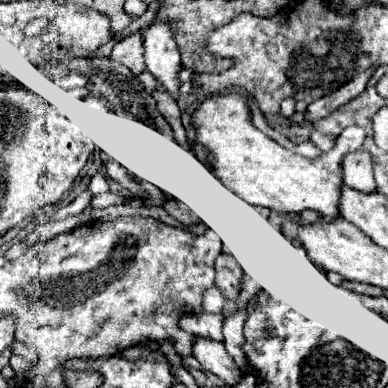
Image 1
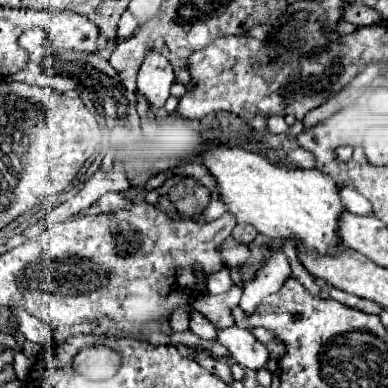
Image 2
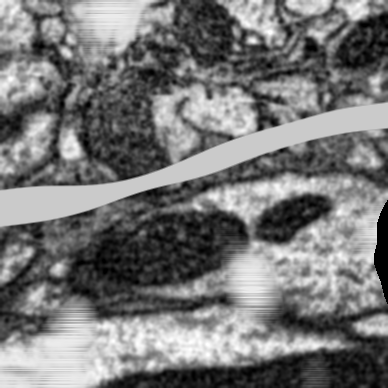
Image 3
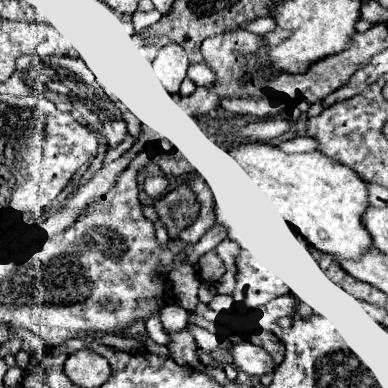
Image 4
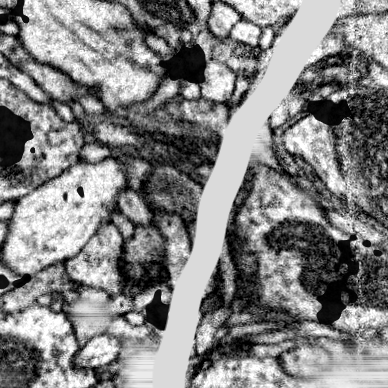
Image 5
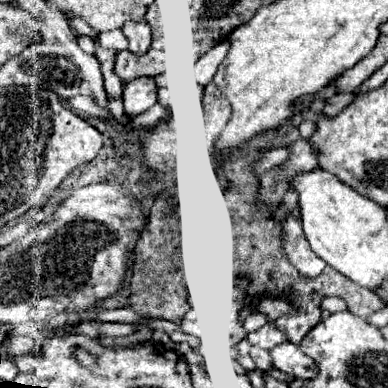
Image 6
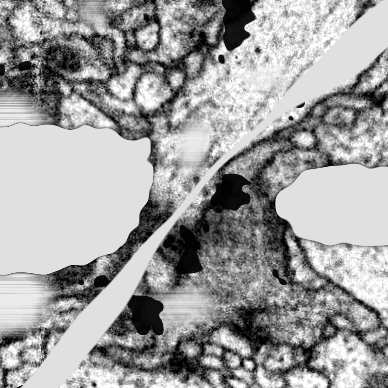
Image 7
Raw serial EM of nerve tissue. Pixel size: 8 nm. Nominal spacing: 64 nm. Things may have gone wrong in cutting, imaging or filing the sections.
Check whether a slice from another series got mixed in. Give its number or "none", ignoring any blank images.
3

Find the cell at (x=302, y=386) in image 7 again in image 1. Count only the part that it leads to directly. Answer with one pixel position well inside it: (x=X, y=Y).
(x=213, y=356)

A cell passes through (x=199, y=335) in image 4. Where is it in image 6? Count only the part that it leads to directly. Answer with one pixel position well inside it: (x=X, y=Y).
(x=267, y=337)

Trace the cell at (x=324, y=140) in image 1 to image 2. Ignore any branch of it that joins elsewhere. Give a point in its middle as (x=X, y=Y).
(x=303, y=160)

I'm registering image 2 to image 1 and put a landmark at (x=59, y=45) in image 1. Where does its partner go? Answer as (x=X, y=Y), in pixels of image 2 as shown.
(x=52, y=54)

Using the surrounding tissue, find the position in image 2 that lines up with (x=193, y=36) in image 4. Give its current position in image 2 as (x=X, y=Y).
(x=178, y=52)

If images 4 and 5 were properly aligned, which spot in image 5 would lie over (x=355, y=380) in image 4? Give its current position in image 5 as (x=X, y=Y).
(x=2, y=362)

